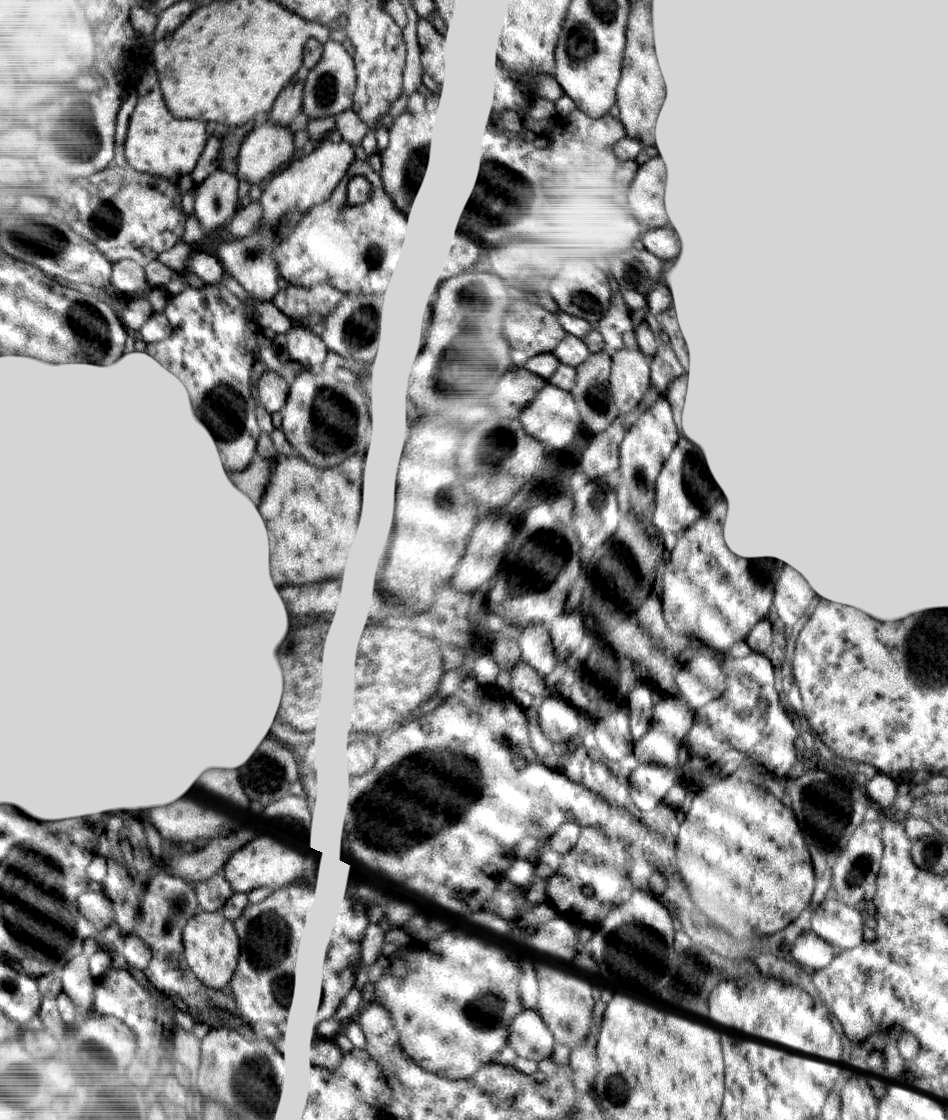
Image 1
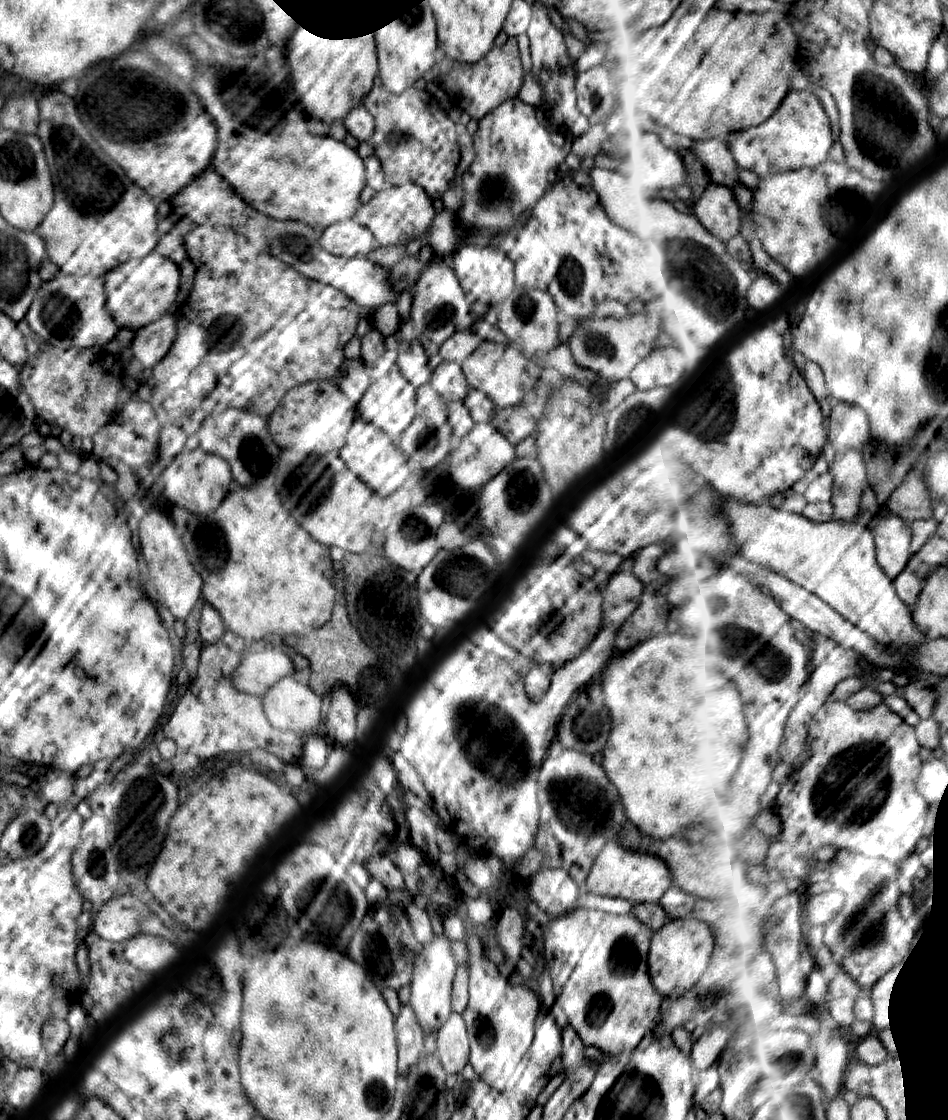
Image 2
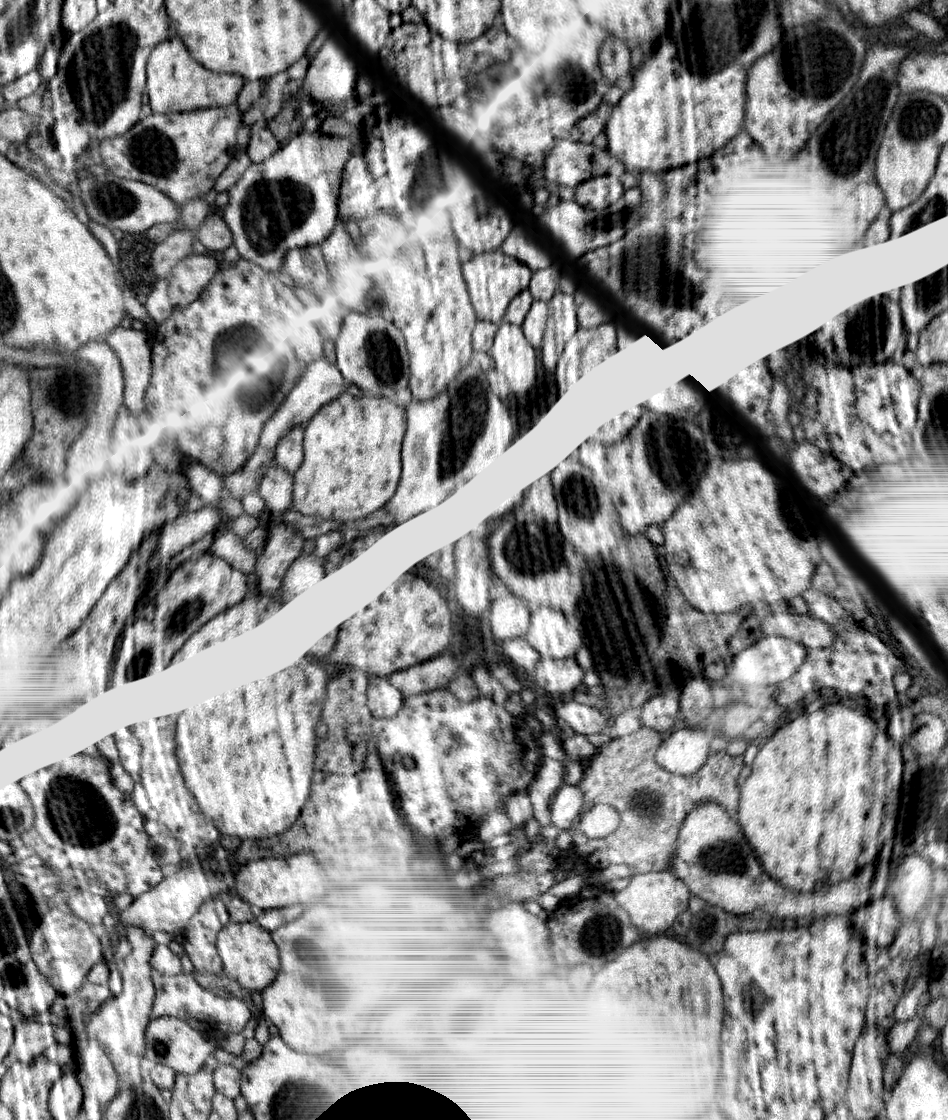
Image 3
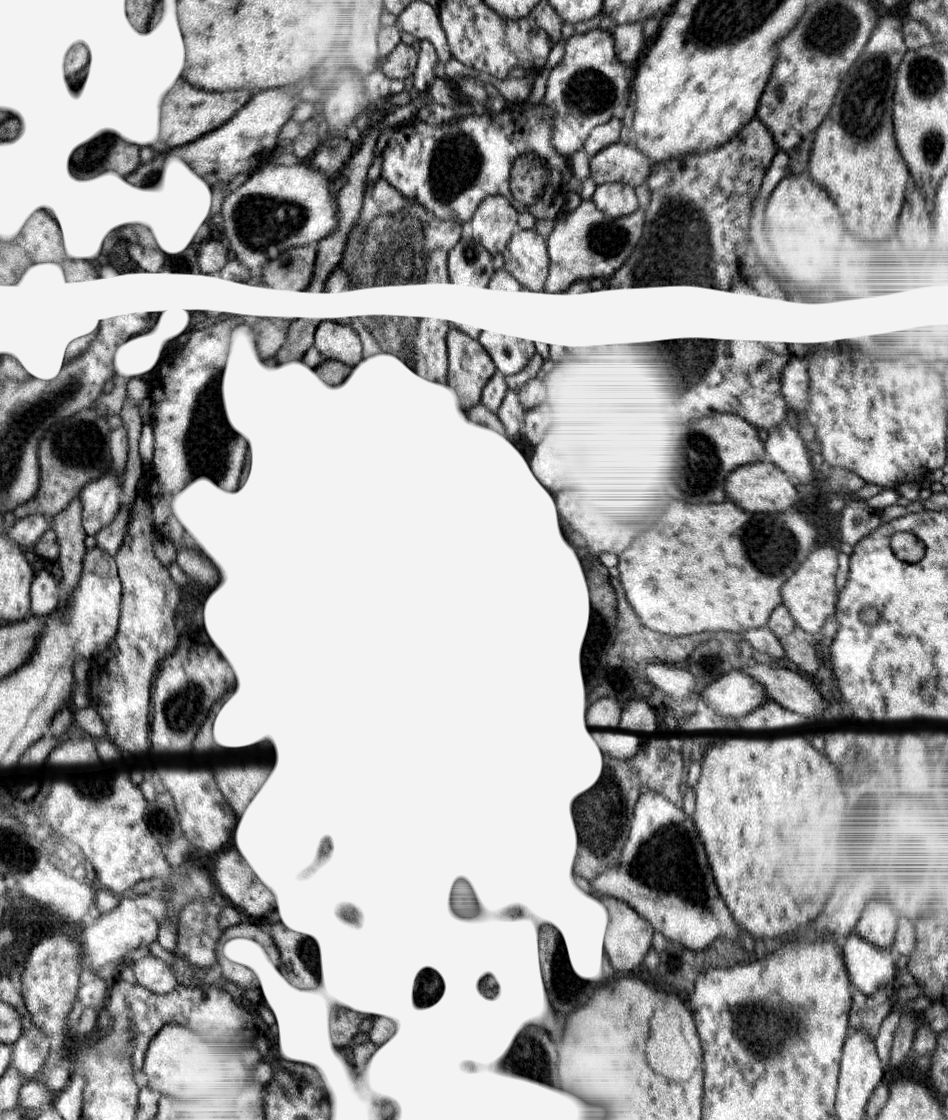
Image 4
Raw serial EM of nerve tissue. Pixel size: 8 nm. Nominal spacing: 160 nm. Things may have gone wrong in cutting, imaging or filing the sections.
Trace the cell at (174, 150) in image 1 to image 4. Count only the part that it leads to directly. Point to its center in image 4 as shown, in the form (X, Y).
(180, 117)

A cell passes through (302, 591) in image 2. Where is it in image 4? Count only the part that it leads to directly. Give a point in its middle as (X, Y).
(709, 572)

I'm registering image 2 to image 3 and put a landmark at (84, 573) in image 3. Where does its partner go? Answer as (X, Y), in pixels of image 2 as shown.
(847, 593)

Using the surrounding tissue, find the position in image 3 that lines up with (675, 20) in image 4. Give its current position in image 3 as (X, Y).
(672, 19)

